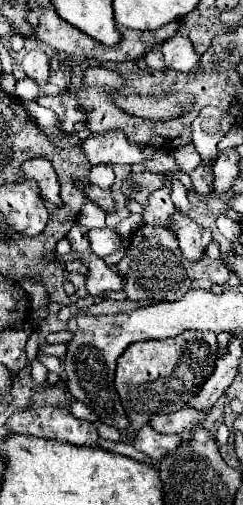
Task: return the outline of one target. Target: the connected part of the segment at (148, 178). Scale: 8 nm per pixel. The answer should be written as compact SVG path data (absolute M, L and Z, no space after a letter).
M141 172L141 174L129 174L123 182L121 182L121 192L129 198L139 202L141 206L147 206L149 196L163 186L163 180L159 174L151 174L151 172Z

